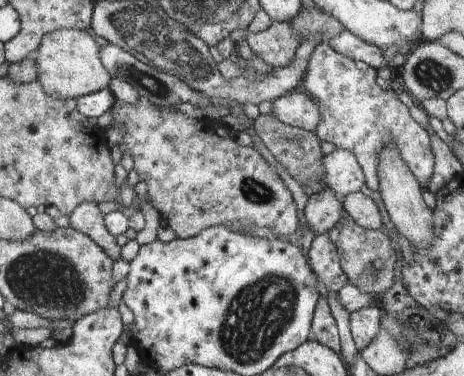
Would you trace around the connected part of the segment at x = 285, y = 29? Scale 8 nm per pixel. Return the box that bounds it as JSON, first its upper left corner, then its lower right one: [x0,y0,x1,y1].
[246,22,302,67]

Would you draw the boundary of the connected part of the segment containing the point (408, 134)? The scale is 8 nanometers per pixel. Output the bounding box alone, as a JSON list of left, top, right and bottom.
[300,41,435,192]

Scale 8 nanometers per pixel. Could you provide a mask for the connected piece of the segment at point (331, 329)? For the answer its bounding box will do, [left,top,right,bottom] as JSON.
[312,299,342,354]

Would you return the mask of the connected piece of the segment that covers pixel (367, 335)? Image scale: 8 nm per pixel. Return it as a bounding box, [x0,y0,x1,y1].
[350,307,380,353]

